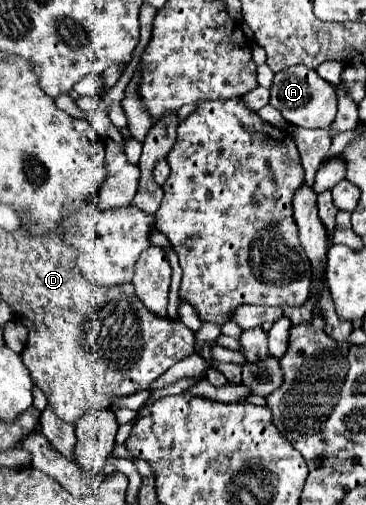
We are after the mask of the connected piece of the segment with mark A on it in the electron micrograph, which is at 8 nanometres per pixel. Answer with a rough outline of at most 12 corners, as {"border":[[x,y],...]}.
{"border":[[315,69],[275,75],[269,105],[287,123],[329,131],[337,87]]}

